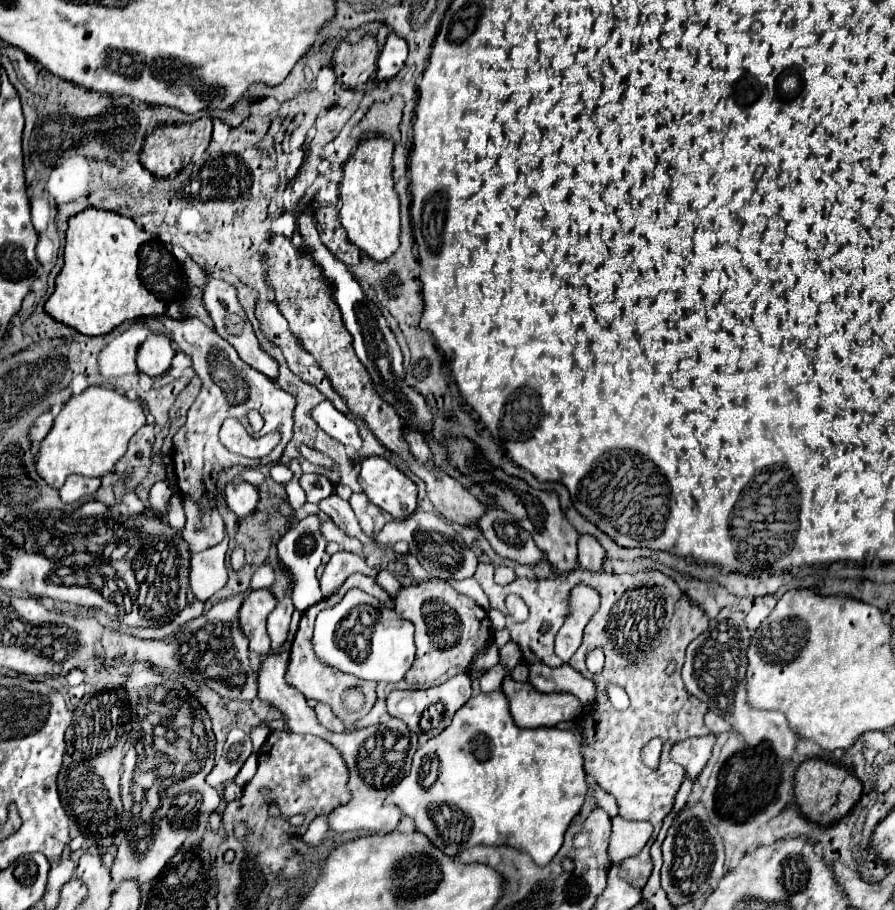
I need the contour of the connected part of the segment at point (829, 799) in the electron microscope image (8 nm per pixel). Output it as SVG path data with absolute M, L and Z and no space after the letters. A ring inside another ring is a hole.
M808 758L796 770L794 792L796 792L796 804L808 820L818 824L830 824L840 820L844 814L852 810L852 806L860 800L864 788L862 788L862 782L856 776L852 776L848 768L820 758Z

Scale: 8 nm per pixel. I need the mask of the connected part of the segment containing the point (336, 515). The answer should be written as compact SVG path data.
M330 494L328 498L320 500L318 506L320 506L320 510L326 512L326 514L334 520L334 524L338 524L348 536L356 536L356 538L362 540L362 544L364 544L364 554L370 552L370 550L374 550L372 538L366 536L366 534L360 530L358 520L356 520L356 516L354 516L354 512L352 512L352 508L350 508L350 504L348 504L346 500L342 500L338 494Z

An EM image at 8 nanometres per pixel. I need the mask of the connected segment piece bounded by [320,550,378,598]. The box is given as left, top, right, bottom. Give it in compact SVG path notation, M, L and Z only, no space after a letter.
M340 550L340 552L332 554L332 556L330 556L330 562L326 564L326 570L324 570L322 578L320 578L322 594L328 598L332 592L336 592L336 590L342 586L342 582L344 582L348 576L352 576L352 574L356 574L356 572L368 574L368 576L372 576L372 578L376 578L376 574L378 574L378 572L376 572L374 568L370 568L370 566L366 564L366 560L364 560L362 556L358 556L358 554L352 554L352 552L346 552L346 550Z

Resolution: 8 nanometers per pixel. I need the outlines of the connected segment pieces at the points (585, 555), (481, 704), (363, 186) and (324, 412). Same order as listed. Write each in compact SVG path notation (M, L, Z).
M582 534L578 538L578 564L586 570L600 570L602 568L602 560L604 560L604 548L598 544L598 540L594 540L594 536L586 536Z
M496 690L470 698L452 718L452 724L416 750L410 774L402 778L386 798L416 822L416 830L426 834L436 848L456 856L462 846L508 844L532 856L536 864L546 864L560 850L564 832L580 812L586 798L582 734L576 728L560 730L518 728L508 710L508 698Z
M384 138L362 142L344 164L344 178L340 182L340 222L346 228L348 240L376 262L390 258L400 244L400 200L392 180L392 150L394 144Z
M324 400L322 404L318 404L312 412L312 418L316 420L316 424L330 434L334 440L342 442L344 446L352 446L356 450L362 448L362 438L358 434L358 426L356 422L352 422L350 418L346 418L342 412L338 412L330 400Z

